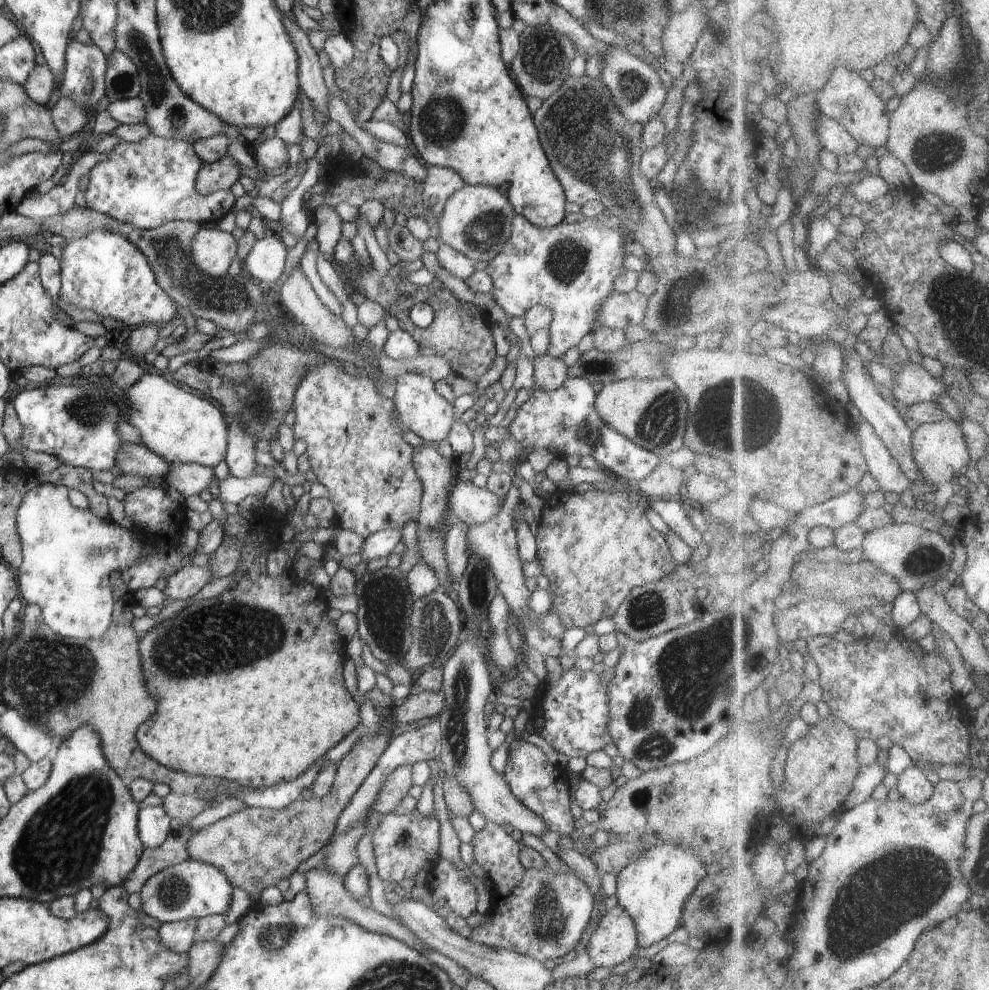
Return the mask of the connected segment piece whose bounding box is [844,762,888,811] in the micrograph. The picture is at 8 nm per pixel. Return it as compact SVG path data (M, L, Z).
M880 762L878 764L863 766L852 794L846 798L845 810L849 811L850 809L859 807L872 799L874 790L886 780L886 774L888 774L888 769L884 764L880 764Z

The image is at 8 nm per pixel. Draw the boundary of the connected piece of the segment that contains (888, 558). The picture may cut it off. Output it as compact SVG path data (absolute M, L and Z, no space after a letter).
M912 523L888 524L867 534L863 547L864 558L874 562L884 574L898 579L903 591L917 593L937 580L944 579L954 564L956 548L939 531Z

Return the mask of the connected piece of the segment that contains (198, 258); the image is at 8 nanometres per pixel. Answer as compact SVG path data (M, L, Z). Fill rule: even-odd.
M201 227L190 248L196 268L212 278L226 275L237 258L237 240L219 228Z

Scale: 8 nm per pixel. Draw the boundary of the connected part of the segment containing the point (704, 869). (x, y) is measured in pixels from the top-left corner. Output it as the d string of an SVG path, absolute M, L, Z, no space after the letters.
M657 844L647 846L646 852L638 860L630 862L617 874L617 904L622 910L626 910L634 921L638 931L639 948L648 948L668 938L681 926L680 920L686 900L692 896L692 892L710 869L703 859L680 844Z

